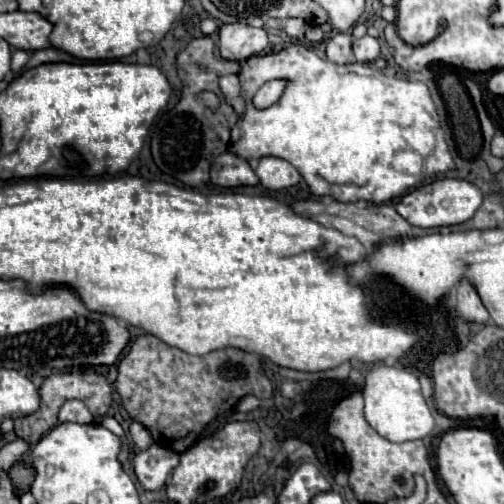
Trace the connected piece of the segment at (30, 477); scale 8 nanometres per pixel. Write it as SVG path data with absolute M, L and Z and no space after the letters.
M17 462L11 466L11 470L7 472L11 482L13 482L13 488L15 492L29 492L33 480L35 480L35 468L27 462Z

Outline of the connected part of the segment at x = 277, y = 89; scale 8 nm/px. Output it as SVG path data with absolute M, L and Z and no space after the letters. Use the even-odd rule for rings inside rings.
M271 80L271 82L263 84L263 86L259 88L259 92L255 94L253 104L255 104L257 108L267 108L267 106L275 104L275 102L281 98L283 88L285 88L285 82L283 82L283 80Z

